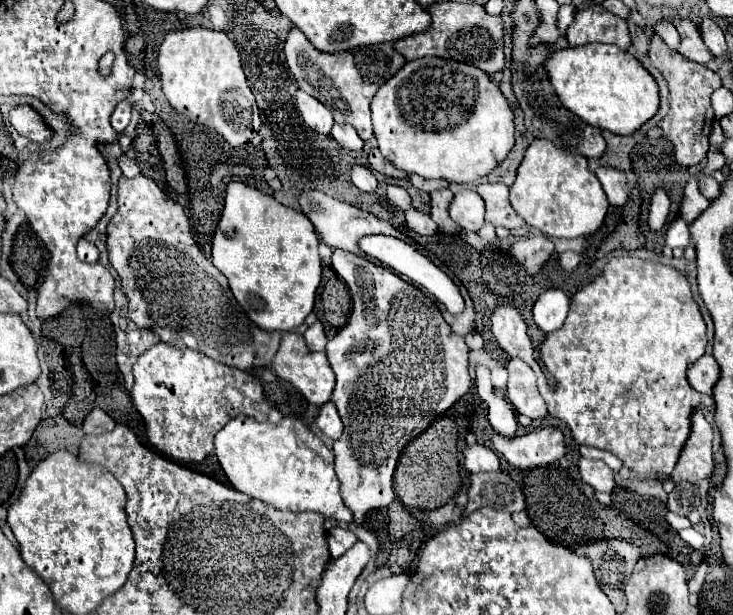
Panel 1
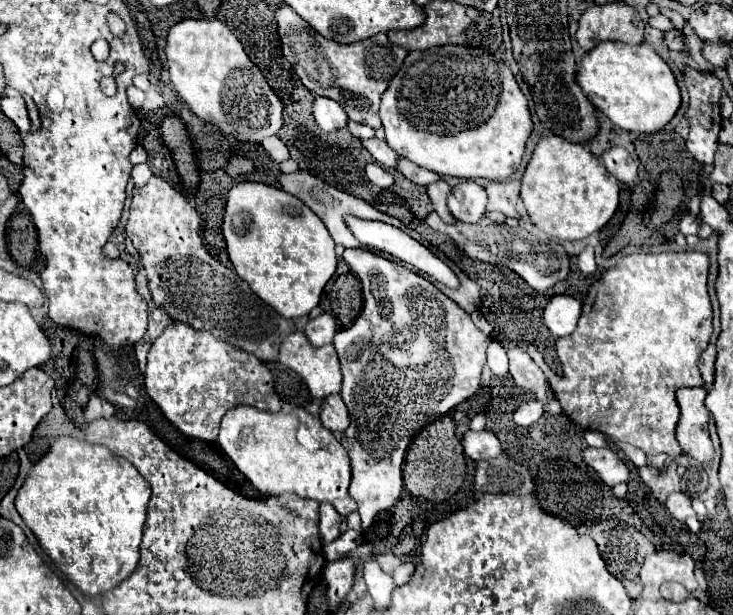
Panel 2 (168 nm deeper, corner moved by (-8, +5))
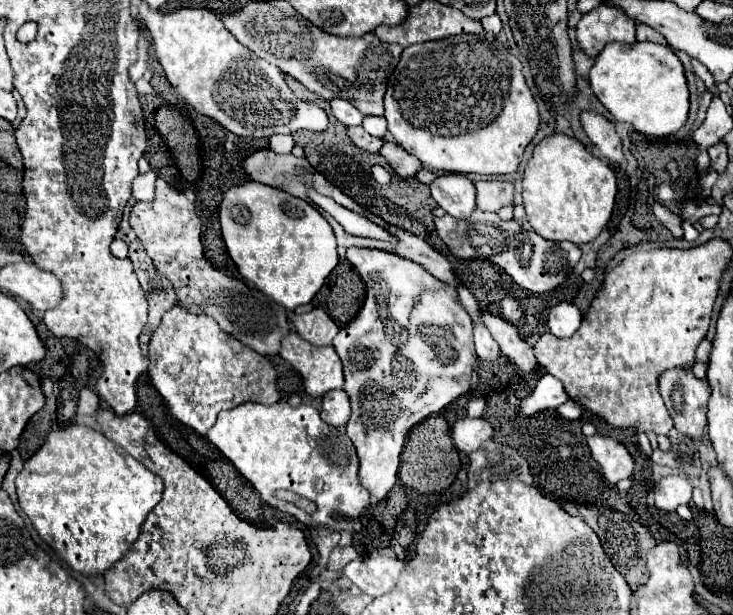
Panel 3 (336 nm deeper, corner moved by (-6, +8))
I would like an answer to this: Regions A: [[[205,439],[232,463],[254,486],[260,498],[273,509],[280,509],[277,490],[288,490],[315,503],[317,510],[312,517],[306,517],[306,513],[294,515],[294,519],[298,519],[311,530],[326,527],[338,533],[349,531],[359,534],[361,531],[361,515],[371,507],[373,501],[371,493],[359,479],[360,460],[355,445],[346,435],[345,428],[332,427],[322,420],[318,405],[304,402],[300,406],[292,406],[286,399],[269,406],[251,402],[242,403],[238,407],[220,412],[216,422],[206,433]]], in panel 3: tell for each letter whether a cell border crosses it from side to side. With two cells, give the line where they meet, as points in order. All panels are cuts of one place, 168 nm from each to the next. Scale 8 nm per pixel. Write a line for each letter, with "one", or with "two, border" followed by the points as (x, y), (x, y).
A: one

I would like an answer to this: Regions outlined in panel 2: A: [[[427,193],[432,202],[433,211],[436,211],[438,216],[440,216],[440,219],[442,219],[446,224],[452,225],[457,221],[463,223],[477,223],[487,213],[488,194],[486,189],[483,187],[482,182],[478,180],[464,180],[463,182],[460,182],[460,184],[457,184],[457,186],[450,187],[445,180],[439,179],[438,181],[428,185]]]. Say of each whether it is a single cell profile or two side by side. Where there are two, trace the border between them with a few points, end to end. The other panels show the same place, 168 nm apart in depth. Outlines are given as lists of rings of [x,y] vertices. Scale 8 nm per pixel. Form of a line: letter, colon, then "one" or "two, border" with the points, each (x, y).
A: two, border (452, 187), (447, 193), (446, 205), (449, 212), (457, 220)

